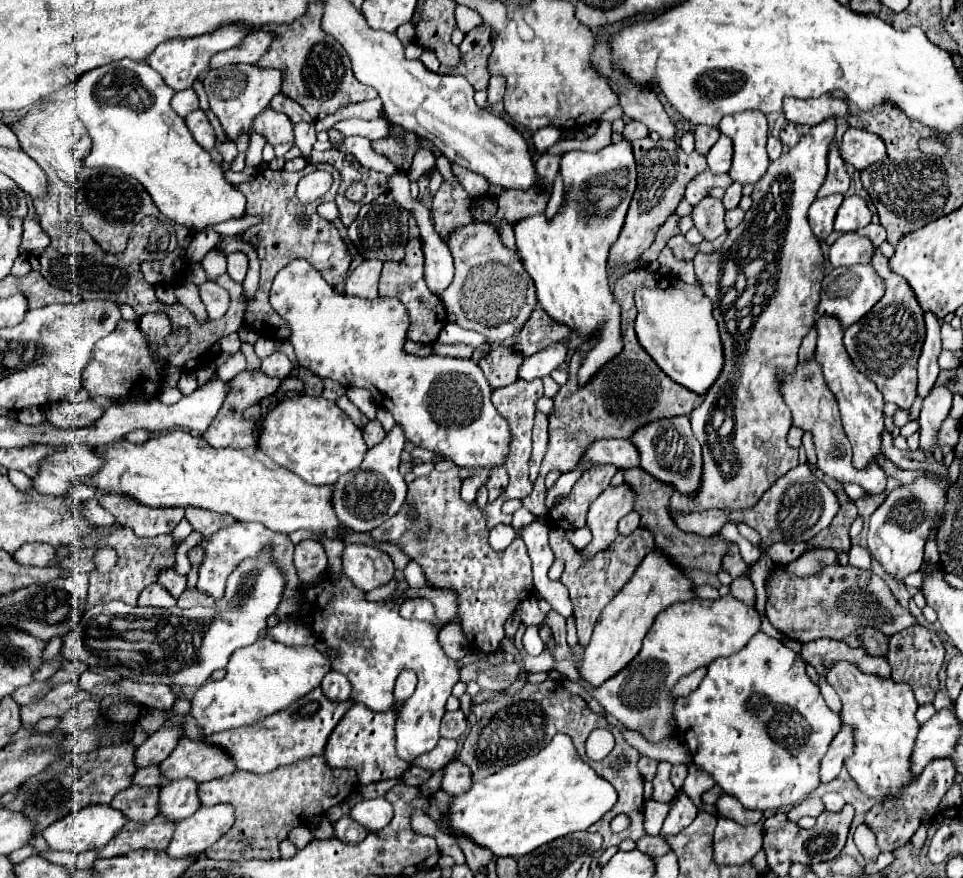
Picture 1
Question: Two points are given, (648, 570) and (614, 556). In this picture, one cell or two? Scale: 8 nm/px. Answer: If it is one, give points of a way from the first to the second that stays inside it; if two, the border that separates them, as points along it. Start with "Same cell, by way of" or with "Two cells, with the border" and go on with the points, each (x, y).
Two cells, with the border (593, 634), (593, 629), (603, 609), (628, 583), (628, 580), (634, 575), (636, 568), (638, 568), (648, 554), (653, 552), (654, 548)

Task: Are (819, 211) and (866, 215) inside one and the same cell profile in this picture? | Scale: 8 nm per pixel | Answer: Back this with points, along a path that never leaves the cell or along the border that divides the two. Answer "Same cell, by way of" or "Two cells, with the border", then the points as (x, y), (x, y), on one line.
Two cells, with the border (834, 231), (835, 217), (838, 208), (840, 207), (840, 204), (842, 204), (842, 202), (844, 201), (845, 197)

